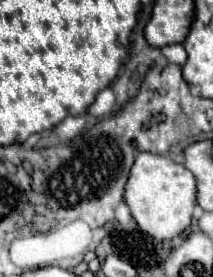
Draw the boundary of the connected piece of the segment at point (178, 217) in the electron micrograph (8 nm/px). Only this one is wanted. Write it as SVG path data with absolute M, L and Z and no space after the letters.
M139 152L135 156L129 180L123 194L137 226L155 240L179 236L189 224L195 206L195 176L183 166L153 152Z

